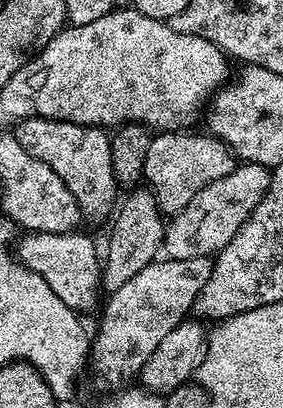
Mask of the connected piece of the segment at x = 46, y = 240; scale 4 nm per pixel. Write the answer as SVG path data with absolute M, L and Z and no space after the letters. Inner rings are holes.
M81 231L68 233L33 233L27 232L23 241L16 245L16 257L19 262L43 277L44 282L52 287L68 305L68 307L83 311L90 309L98 301L100 282L102 279L102 262L100 249L94 246L90 237L85 237Z

